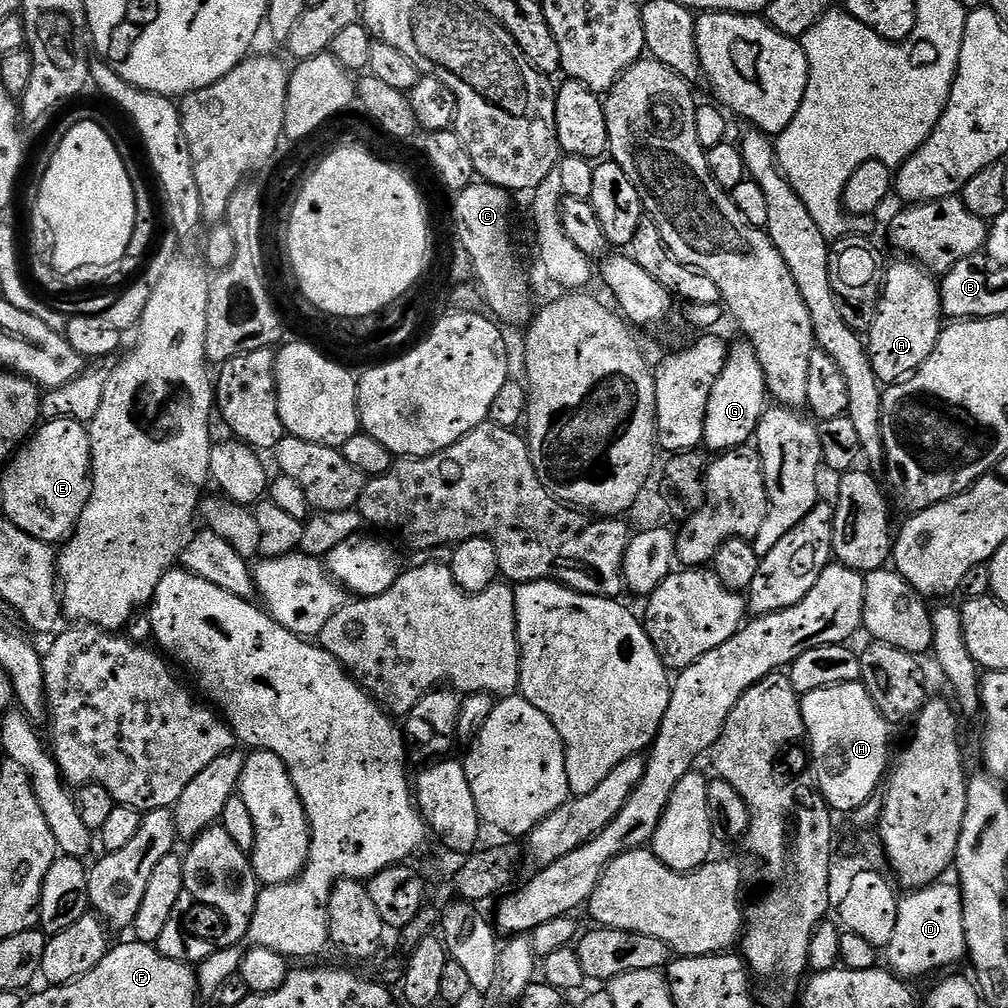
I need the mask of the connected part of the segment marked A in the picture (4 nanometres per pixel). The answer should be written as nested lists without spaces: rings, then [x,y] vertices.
[[[904,259],[908,260],[900,260],[893,268],[891,265],[887,269],[880,305],[876,307],[876,317],[866,333],[868,357],[874,366],[874,374],[884,386],[898,384],[901,380],[908,379],[912,373],[917,372],[922,366],[922,362],[926,362],[926,358],[930,358],[942,327],[940,285],[937,277],[915,259]]]

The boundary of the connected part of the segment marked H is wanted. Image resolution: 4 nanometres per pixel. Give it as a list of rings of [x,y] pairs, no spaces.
[[[859,682],[803,693],[800,709],[806,744],[812,747],[811,767],[824,800],[833,813],[855,813],[857,808],[877,795],[876,787],[885,783],[890,768],[888,721]]]

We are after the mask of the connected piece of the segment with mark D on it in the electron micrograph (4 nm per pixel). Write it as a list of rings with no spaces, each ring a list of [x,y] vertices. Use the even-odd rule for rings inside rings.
[[[937,882],[926,888],[907,893],[898,906],[898,922],[894,925],[894,938],[886,949],[887,967],[902,978],[924,976],[939,968],[948,968],[965,959],[966,926],[962,910],[962,894],[955,883]]]

